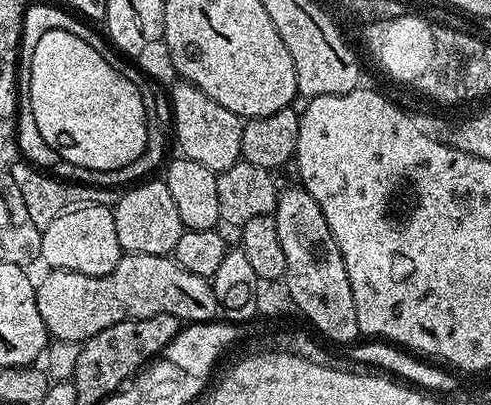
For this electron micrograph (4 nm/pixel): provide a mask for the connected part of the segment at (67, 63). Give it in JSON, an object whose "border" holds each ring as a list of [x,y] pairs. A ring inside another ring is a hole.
{"border":[[[48,31],[36,40],[36,48],[30,57],[28,89],[32,116],[40,136],[55,149],[61,161],[89,170],[119,170],[132,164],[144,152],[148,128],[138,86],[112,68],[100,52],[79,37],[72,36],[71,32]]]}

